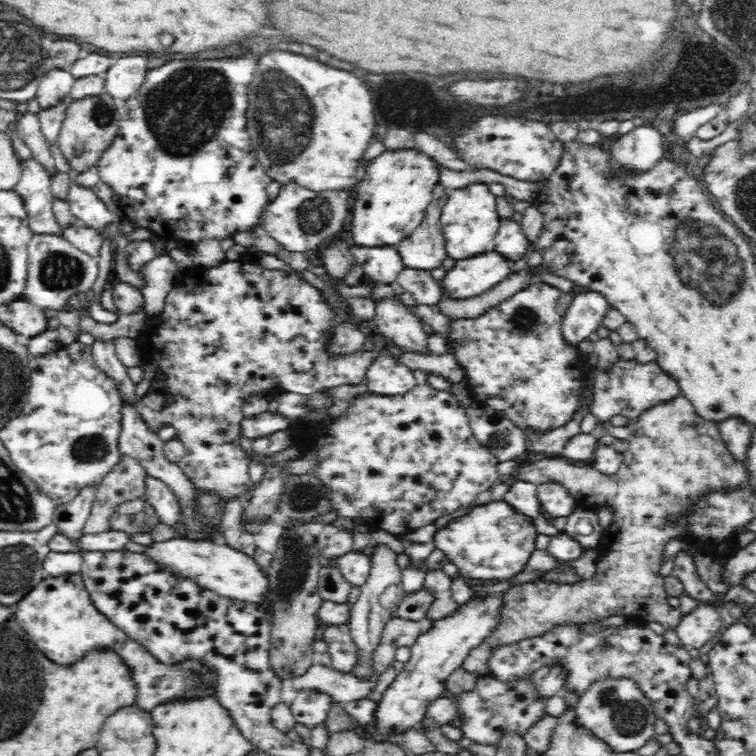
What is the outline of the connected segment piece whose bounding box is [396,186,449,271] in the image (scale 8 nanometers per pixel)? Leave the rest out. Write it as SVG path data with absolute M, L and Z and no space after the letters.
M438 186L438 192L434 192L434 200L430 202L422 222L412 235L396 246L406 267L430 271L441 267L446 260L447 251L439 218L448 196L449 192Z

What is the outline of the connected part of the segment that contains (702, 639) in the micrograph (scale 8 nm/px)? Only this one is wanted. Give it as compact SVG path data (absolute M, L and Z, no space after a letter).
M699 603L690 614L682 617L675 631L684 646L700 649L723 628L718 609L710 604Z

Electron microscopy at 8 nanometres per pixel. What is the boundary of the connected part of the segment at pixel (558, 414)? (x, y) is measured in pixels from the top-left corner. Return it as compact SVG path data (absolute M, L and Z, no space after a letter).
M533 282L516 291L516 294L501 299L496 306L490 306L476 318L449 321L448 338L477 400L486 402L487 408L493 412L504 411L516 426L538 434L546 434L572 420L583 390L584 365L581 351L564 338L561 330L563 317L556 312L562 291L551 283Z

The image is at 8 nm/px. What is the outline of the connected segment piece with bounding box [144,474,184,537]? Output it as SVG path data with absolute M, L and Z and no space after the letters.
M146 474L144 478L144 494L146 500L154 507L158 513L159 520L174 529L177 529L176 536L184 537L184 533L176 526L177 514L180 511L181 504L173 490L159 478L154 478Z

